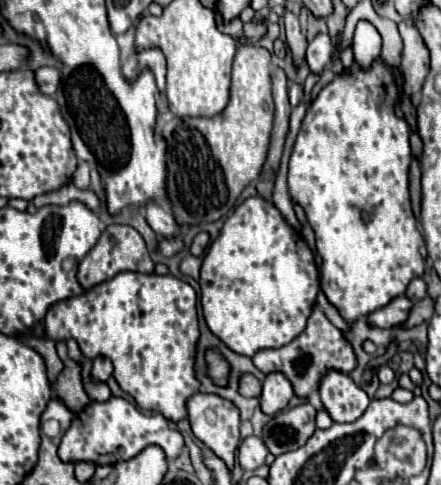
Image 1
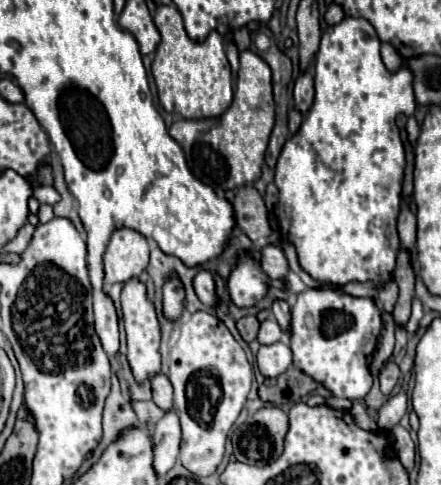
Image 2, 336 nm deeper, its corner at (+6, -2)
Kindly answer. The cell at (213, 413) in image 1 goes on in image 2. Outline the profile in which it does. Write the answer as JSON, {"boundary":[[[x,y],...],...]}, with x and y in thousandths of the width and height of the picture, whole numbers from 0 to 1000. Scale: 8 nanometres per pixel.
{"boundary":[[[358,769],[345,781],[345,823],[349,831],[372,843],[372,847],[390,847],[395,843],[395,810],[390,810],[390,790],[381,786],[381,777],[372,769]]]}

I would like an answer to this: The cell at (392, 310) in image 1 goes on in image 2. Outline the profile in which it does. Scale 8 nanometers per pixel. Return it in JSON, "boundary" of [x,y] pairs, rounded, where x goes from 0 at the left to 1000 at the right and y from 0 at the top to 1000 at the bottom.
{"boundary":[[[698,596],[694,604],[676,608],[671,629],[662,633],[662,728],[667,728],[667,757],[680,757],[707,781],[730,790],[739,802],[753,806],[757,819],[785,823],[825,823],[825,814],[844,798],[839,773],[839,744],[853,724],[857,691],[866,678],[862,637],[848,629],[844,616],[812,616],[798,608],[780,608],[766,596]]]}

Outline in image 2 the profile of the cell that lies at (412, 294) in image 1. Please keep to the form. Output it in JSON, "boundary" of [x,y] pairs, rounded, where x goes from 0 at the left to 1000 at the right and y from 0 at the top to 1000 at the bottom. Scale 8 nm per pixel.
{"boundary":[[[880,579],[880,584],[862,596],[857,621],[862,621],[862,629],[871,633],[871,641],[889,645],[893,629],[898,629],[898,621],[902,621],[902,588],[898,588],[898,579]]]}

